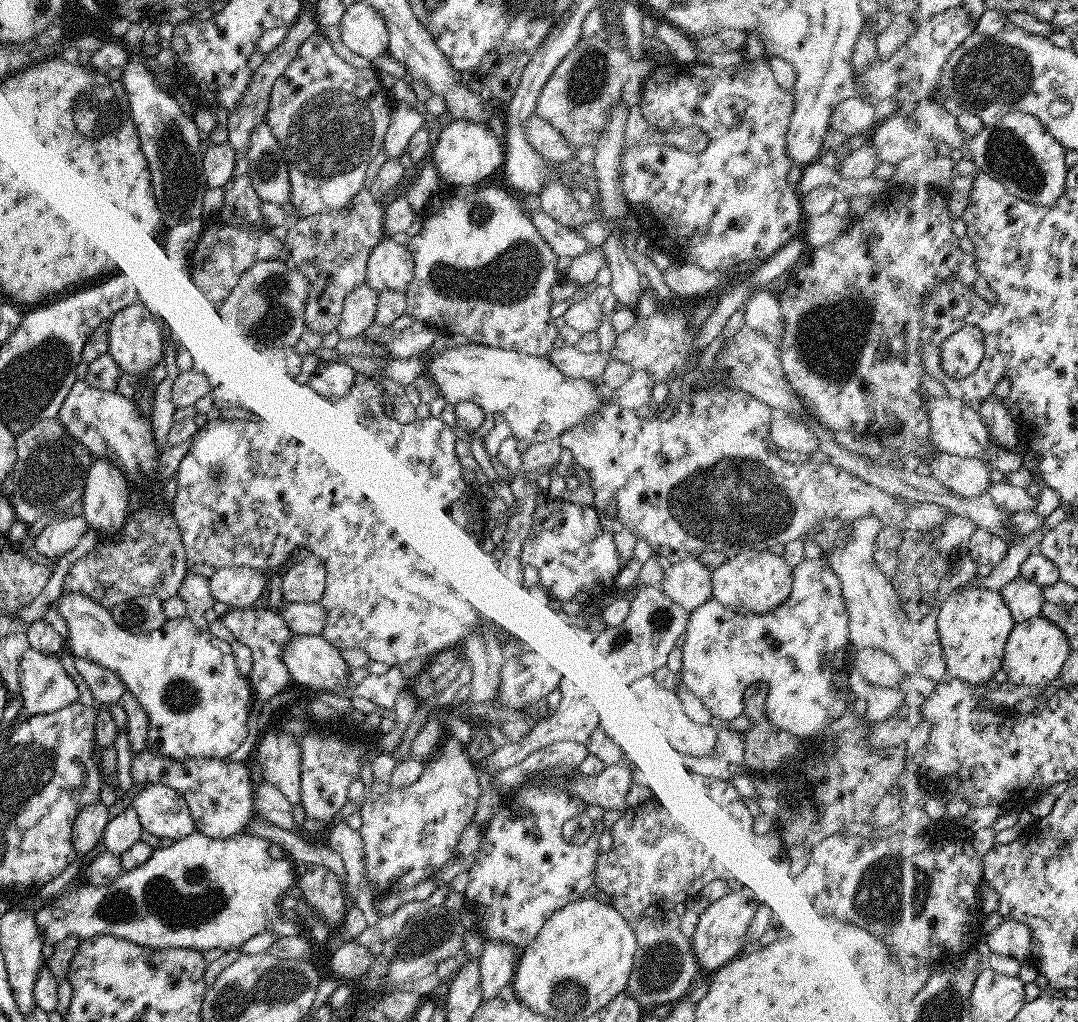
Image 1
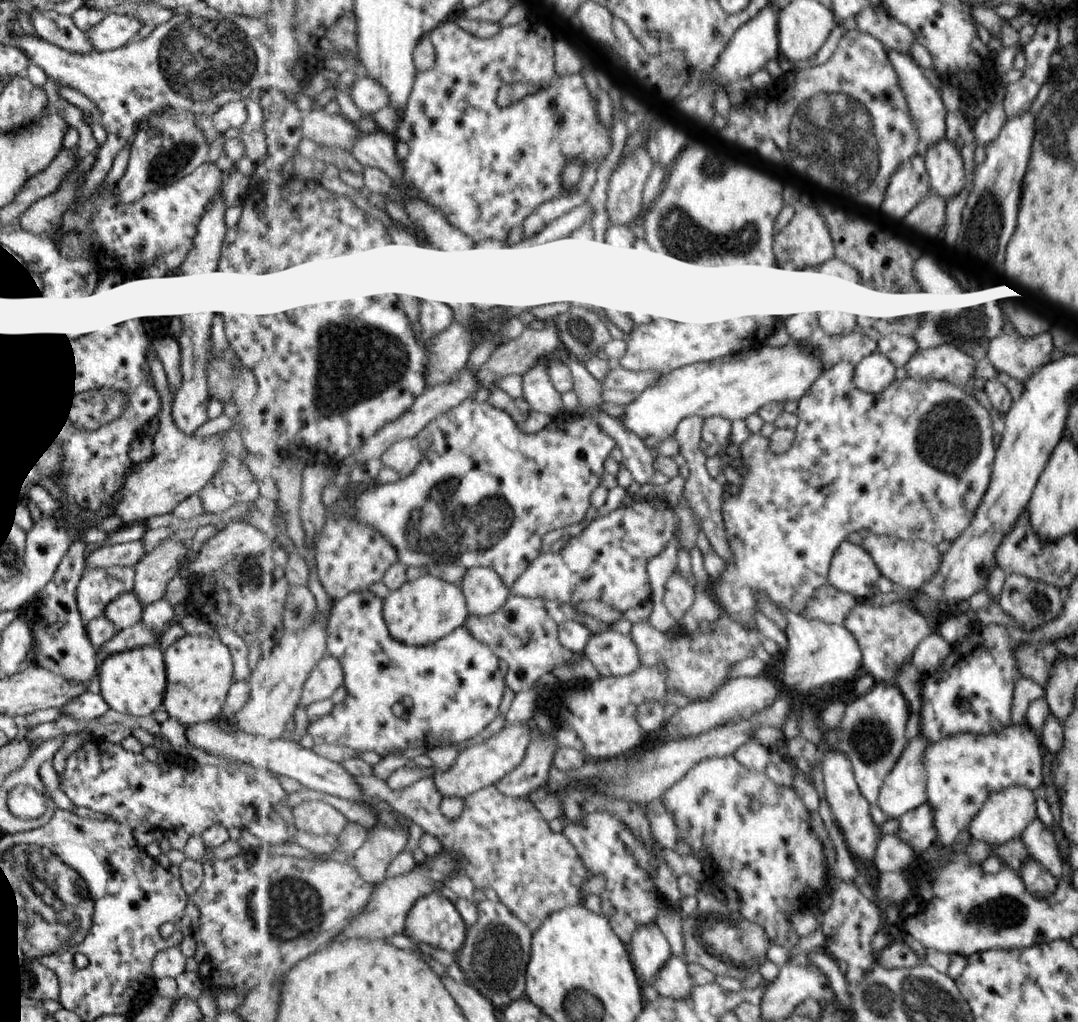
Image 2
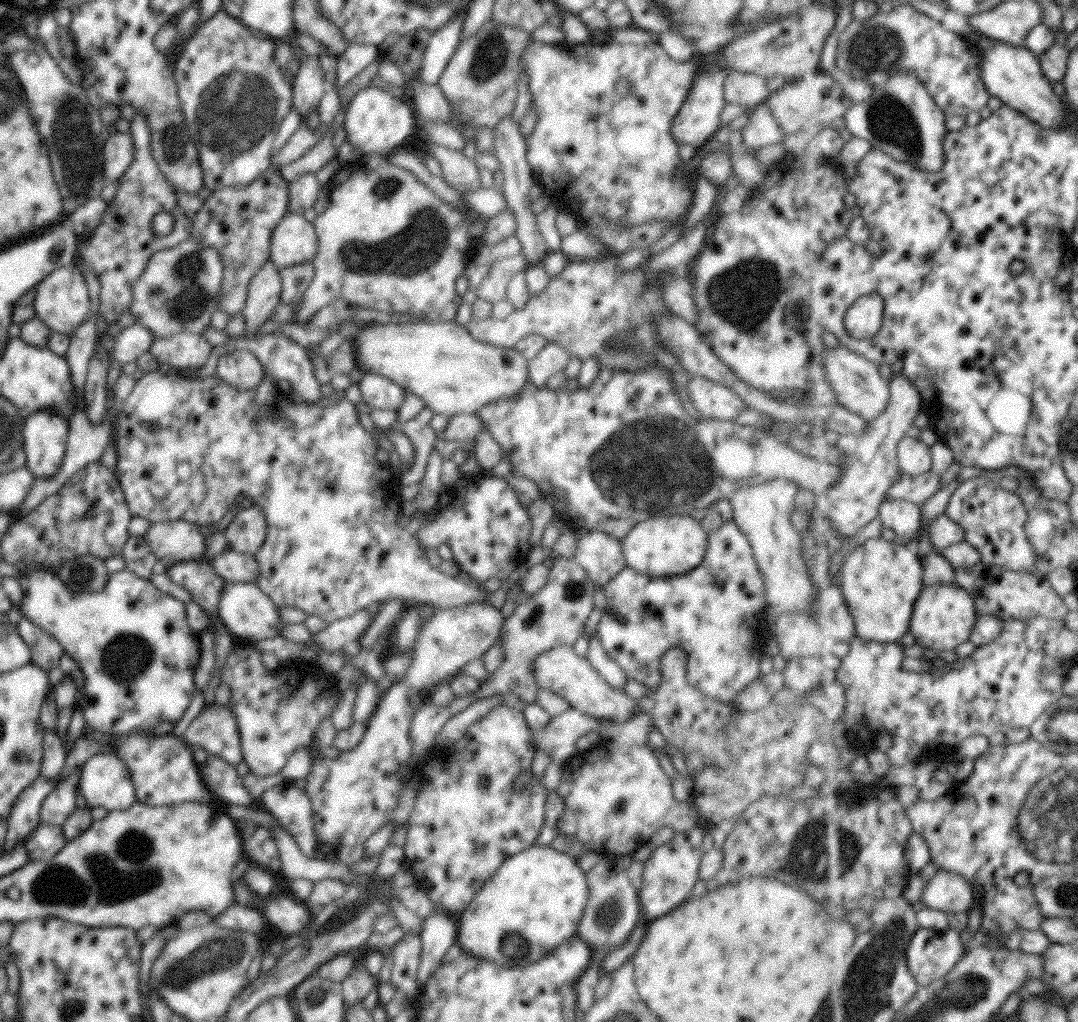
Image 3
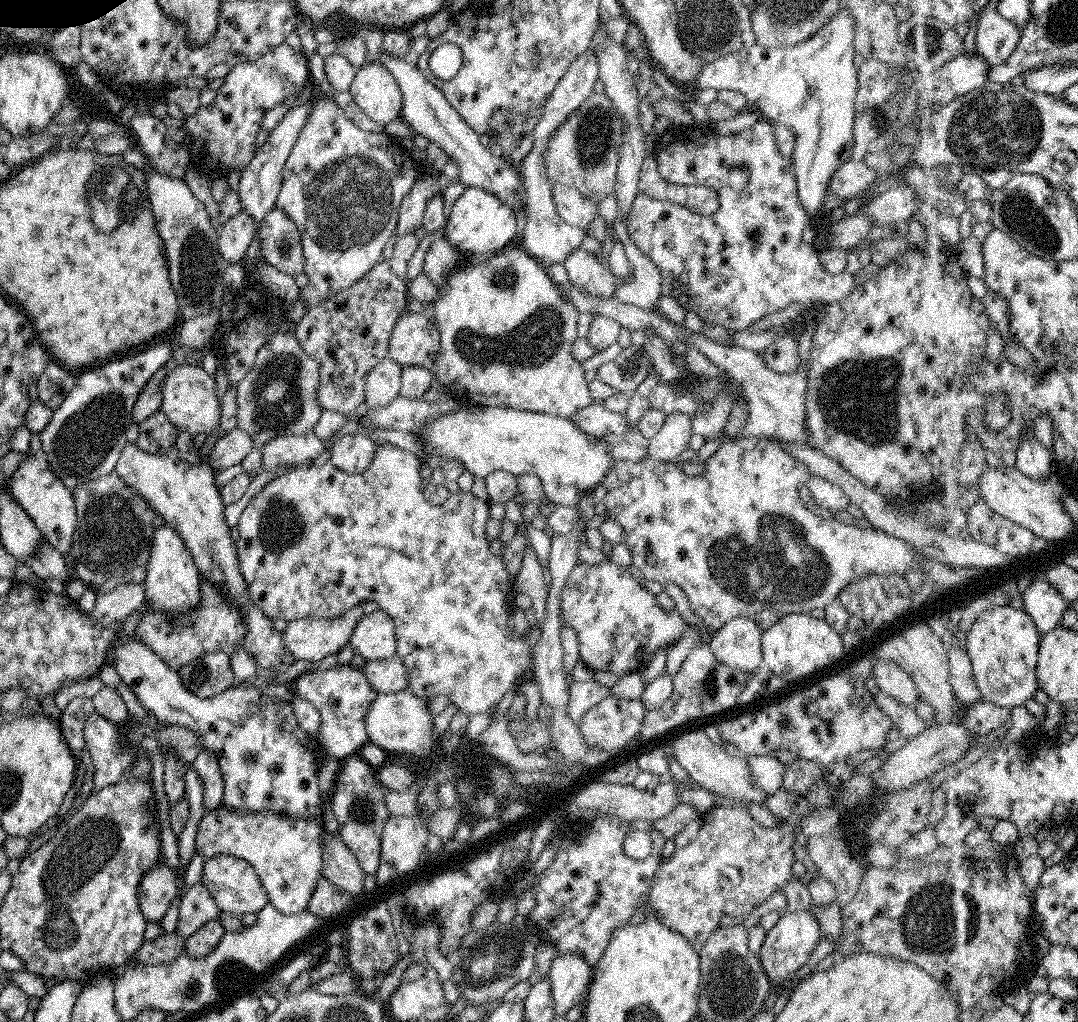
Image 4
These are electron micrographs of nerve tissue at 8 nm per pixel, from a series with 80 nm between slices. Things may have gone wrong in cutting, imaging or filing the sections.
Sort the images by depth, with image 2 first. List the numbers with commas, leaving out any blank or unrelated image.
2, 4, 1, 3

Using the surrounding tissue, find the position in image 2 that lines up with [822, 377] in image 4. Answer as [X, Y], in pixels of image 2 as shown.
[390, 336]

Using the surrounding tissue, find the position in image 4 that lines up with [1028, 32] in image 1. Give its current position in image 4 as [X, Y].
[1027, 86]

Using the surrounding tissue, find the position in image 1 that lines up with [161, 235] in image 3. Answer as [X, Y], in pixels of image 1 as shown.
[260, 250]

